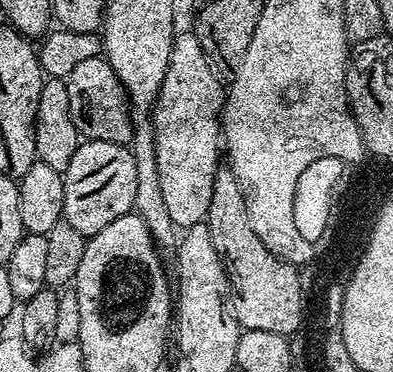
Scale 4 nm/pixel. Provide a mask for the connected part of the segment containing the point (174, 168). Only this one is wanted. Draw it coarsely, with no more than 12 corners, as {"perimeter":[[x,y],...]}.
{"perimeter":[[172,38],[152,109],[162,199],[201,224],[222,165],[225,86]]}

